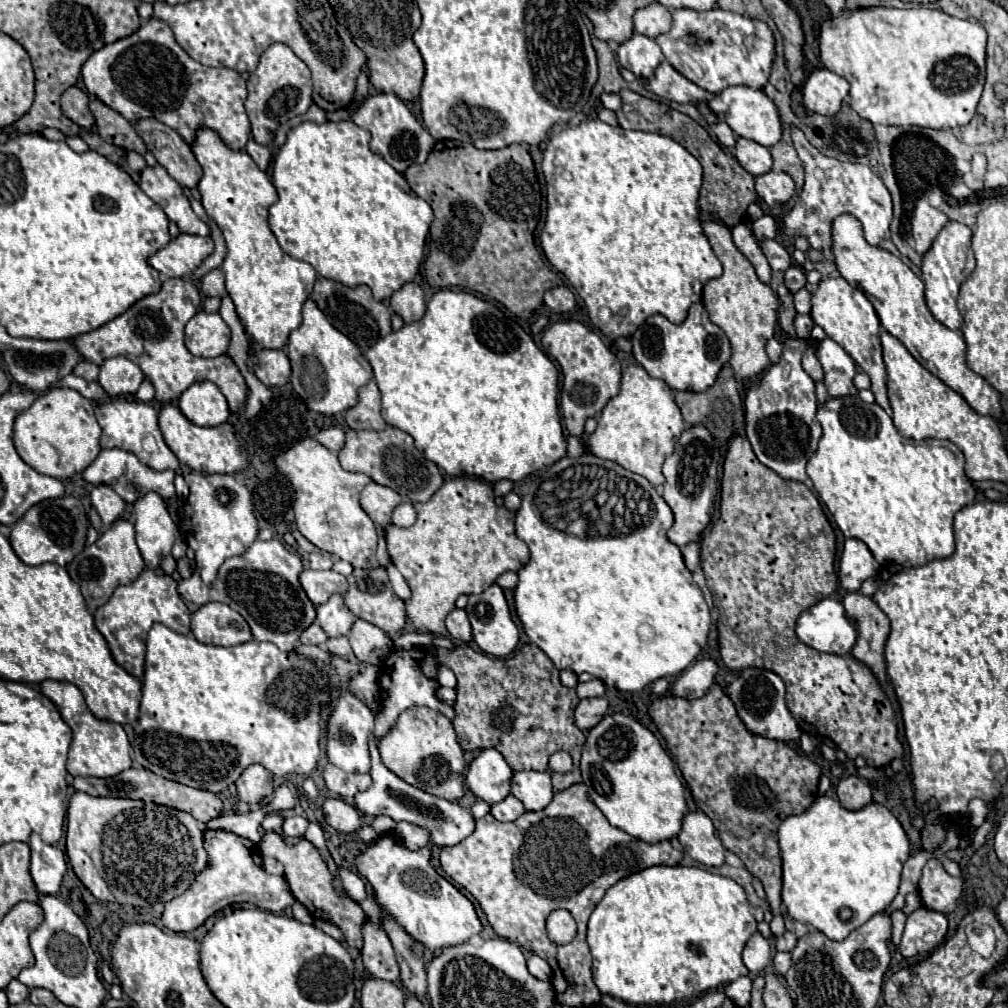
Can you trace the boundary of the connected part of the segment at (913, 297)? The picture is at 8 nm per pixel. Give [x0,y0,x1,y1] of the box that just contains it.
[832,214,1002,420]

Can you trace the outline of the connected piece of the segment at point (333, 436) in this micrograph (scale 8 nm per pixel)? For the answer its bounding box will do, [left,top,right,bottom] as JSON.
[316,426,346,452]

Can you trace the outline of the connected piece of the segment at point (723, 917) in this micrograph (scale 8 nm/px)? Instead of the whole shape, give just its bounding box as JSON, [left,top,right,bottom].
[588,866,756,1006]

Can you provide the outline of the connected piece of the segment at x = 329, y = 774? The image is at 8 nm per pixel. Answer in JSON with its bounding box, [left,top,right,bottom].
[324,764,372,800]

